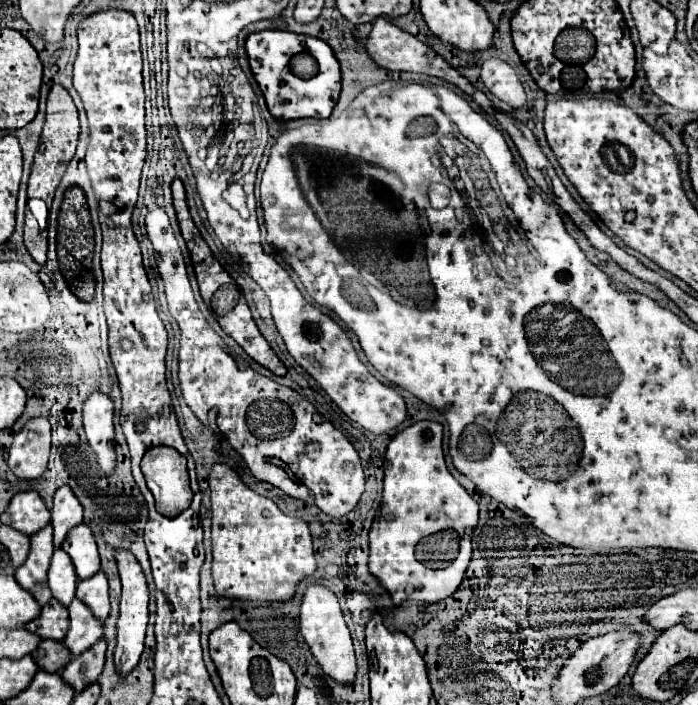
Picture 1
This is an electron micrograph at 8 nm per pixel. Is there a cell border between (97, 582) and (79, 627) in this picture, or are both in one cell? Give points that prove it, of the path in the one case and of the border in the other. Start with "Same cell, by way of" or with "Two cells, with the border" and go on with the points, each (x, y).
Two cells, with the border (75, 598), (79, 599), (82, 603), (84, 603), (85, 606), (89, 607), (89, 610), (92, 611), (94, 617), (96, 617), (97, 622), (104, 624)

